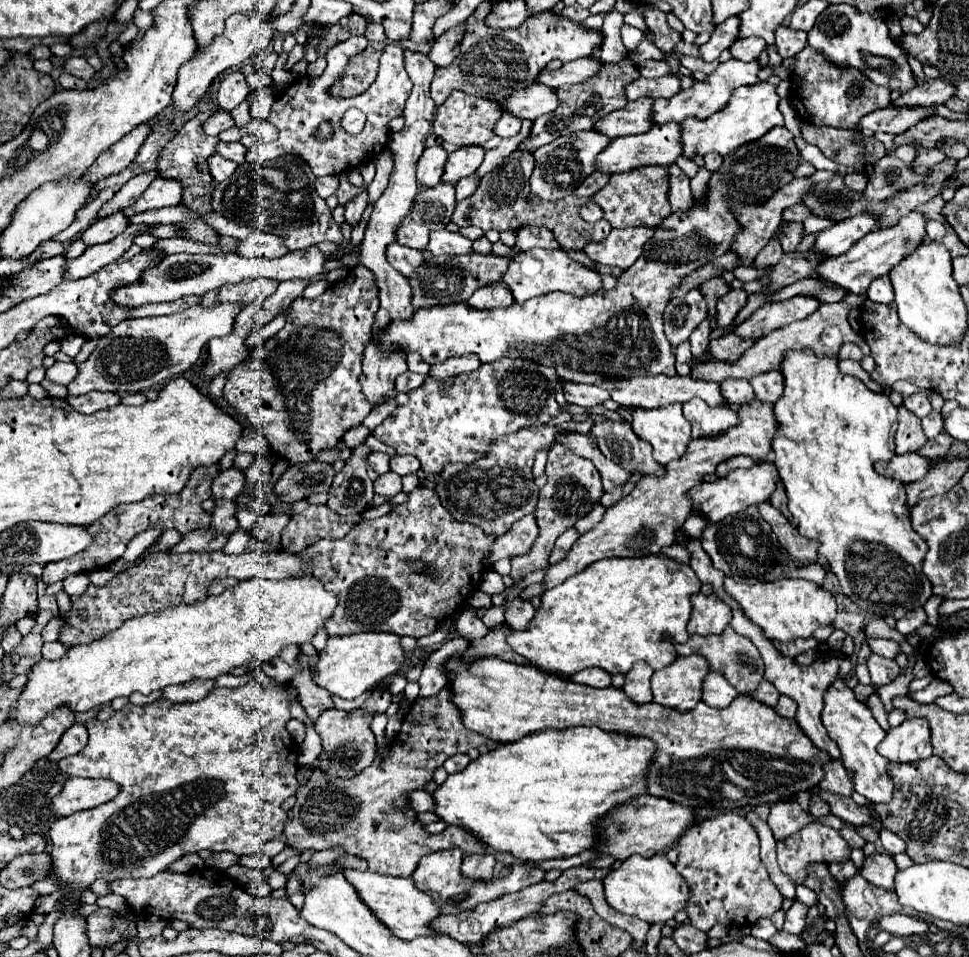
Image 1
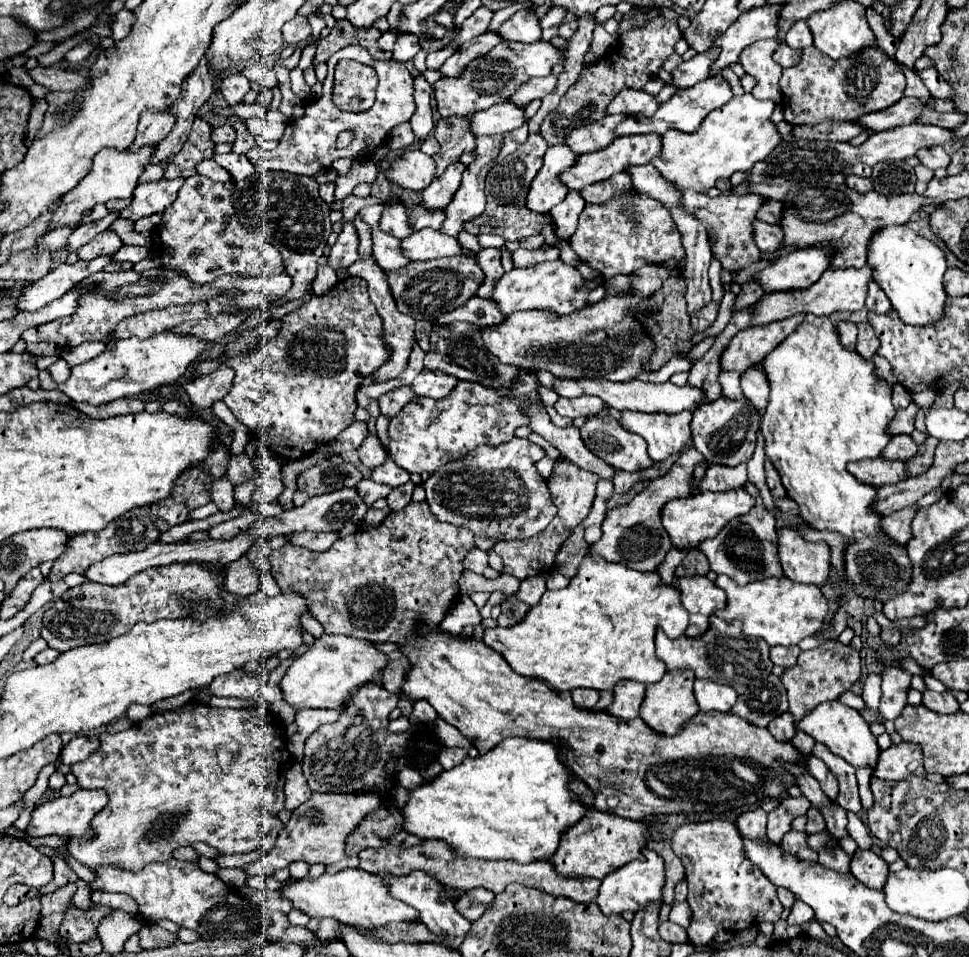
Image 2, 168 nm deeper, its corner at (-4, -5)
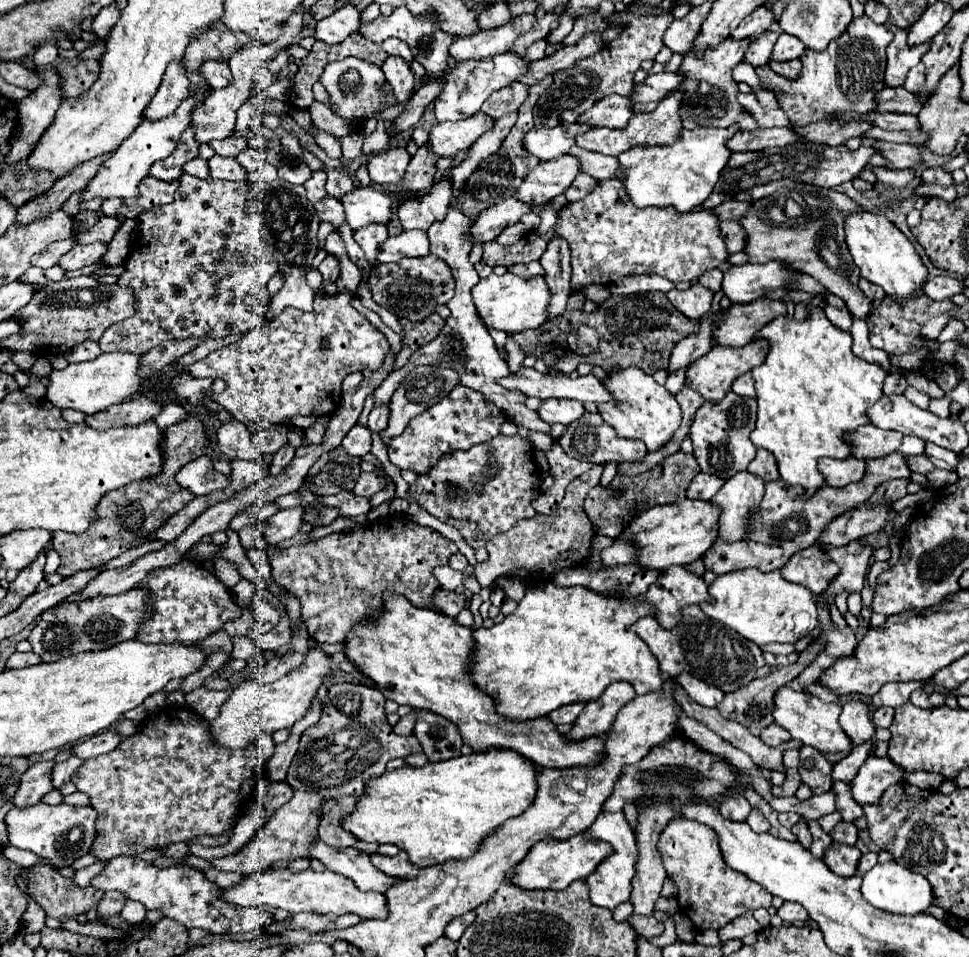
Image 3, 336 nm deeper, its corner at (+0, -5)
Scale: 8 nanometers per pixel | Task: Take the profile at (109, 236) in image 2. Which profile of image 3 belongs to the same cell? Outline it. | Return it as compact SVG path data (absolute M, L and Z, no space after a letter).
M92 242L92 244L78 244L74 246L70 252L66 252L58 264L64 268L64 270L78 270L78 268L84 268L84 266L90 266L94 262L100 262L100 258L106 254L108 250L108 244L106 242Z

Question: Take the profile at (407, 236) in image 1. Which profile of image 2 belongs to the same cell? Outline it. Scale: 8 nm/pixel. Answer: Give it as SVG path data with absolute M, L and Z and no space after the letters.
M388 196L386 200L382 200L382 216L380 216L380 228L382 232L388 232L392 236L396 236L398 240L406 238L412 234L412 228L408 224L408 216L406 216L406 208L402 202L398 202L398 198Z

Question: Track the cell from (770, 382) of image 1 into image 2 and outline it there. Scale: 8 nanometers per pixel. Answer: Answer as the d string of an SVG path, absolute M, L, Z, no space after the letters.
M750 368L746 370L742 376L740 376L740 388L742 388L742 394L760 410L764 412L766 404L768 404L768 394L770 394L770 388L766 384L766 374L758 368Z

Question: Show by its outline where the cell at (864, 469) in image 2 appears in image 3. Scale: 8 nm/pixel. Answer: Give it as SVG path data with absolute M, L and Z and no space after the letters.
M822 458L818 462L818 470L824 474L828 486L834 486L834 488L842 488L866 476L866 464L864 460L858 460L858 458L846 458L846 460Z

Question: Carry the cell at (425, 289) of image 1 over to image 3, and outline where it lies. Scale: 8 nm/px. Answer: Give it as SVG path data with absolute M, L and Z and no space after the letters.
M406 258L398 264L378 264L370 272L372 298L394 312L398 318L408 318L410 322L422 322L426 316L434 314L434 308L448 304L454 296L454 276L450 276L450 266L442 260L428 258Z

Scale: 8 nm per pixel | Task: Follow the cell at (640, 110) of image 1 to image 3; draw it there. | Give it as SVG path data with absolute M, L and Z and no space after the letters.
M560 124L556 128L532 128L524 136L524 148L540 160L552 160L568 154L578 134L588 132L586 124Z

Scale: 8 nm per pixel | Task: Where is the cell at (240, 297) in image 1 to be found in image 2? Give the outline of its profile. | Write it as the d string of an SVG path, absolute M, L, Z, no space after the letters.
M216 316L210 320L198 320L198 324L180 324L178 328L174 328L174 334L188 334L188 336L196 336L204 342L214 342L218 338L222 338L224 334L236 330L246 318L244 316Z

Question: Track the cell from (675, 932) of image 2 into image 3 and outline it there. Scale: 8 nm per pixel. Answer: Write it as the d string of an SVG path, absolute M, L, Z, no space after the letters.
M632 914L632 916L628 918L628 924L630 924L632 928L636 928L636 930L638 930L642 936L646 936L646 938L656 938L656 936L660 936L660 934L664 932L664 924L658 922L654 916L646 918L646 916L636 916L636 914Z

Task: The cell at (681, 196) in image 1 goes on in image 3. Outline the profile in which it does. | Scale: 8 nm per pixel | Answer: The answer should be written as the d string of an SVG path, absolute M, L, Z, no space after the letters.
M578 146L570 148L570 154L578 156L582 162L582 170L590 176L594 176L596 180L610 180L616 178L614 172L618 172L618 158L614 156L602 156L600 152L590 152L590 150L582 150Z

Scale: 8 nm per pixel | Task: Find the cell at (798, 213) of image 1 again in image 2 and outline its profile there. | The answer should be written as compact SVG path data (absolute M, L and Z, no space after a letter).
M766 198L766 202L764 202L760 208L762 208L762 210L756 212L756 218L758 218L758 220L768 222L768 224L778 224L780 214L782 214L782 202Z

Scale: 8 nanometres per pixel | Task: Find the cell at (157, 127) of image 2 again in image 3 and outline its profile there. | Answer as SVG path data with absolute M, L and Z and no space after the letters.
M182 62L170 64L156 96L150 100L150 104L142 112L144 118L146 120L160 120L160 118L166 118L166 116L174 114L174 110L190 94L188 88L190 88L190 80L186 78Z

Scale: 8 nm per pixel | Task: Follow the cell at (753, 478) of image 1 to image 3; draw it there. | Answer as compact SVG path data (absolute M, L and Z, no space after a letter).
M682 500L678 504L664 504L658 508L648 508L640 516L636 516L628 530L634 542L640 546L638 564L650 570L666 570L674 564L688 564L696 558L702 558L714 538L718 536L718 516L720 506L708 500Z

